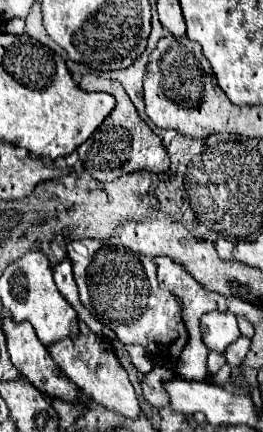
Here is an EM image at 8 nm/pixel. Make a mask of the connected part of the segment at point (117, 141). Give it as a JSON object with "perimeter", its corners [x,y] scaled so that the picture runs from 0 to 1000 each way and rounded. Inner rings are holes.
{"perimeter":[[[327,171],[327,176],[312,176],[297,199],[357,204],[357,213],[418,213],[441,227],[441,250],[426,255],[426,264],[373,292],[373,301],[327,324],[327,333],[312,333],[297,343],[304,375],[319,380],[335,403],[350,403],[380,421],[411,421],[418,412],[449,412],[449,407],[494,403],[494,398],[540,398],[540,394],[631,398],[646,389],[646,361],[639,361],[616,324],[532,273],[525,255],[510,250],[479,208],[464,208],[456,190],[403,185],[403,181],[380,181],[357,171]]]}

